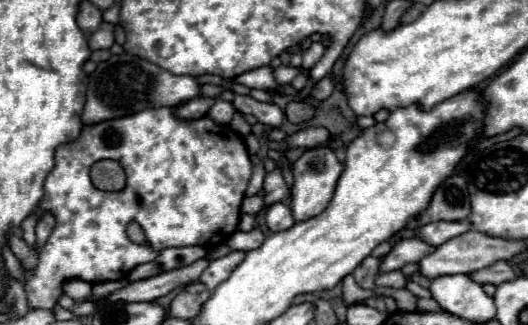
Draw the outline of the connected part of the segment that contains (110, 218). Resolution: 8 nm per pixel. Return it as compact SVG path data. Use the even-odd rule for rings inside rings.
M154 107L134 115L108 119L94 125L84 125L78 139L64 143L56 151L56 165L44 183L44 197L36 211L22 223L22 239L28 245L36 243L36 223L42 211L52 211L56 225L40 249L36 269L26 273L26 295L32 309L52 309L62 295L62 283L68 279L82 279L88 283L124 279L136 265L150 263L158 251L168 247L214 247L224 243L240 221L240 203L252 175L252 163L246 151L244 137L230 125L214 123L208 115L200 119L180 119L174 115L176 107ZM100 159L114 159L124 167L126 187L122 191L100 191L90 181L90 167ZM136 221L148 245L136 245L128 239L128 223Z

